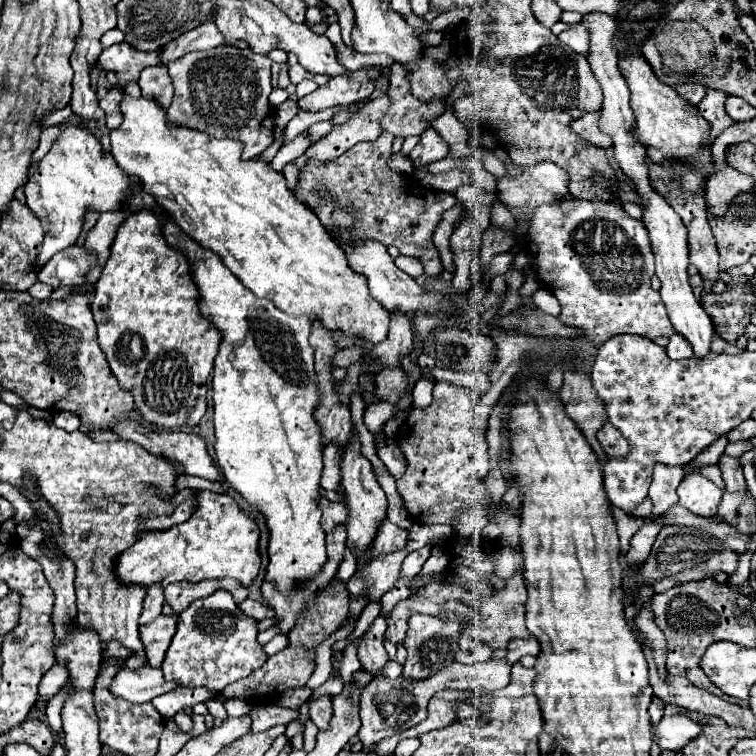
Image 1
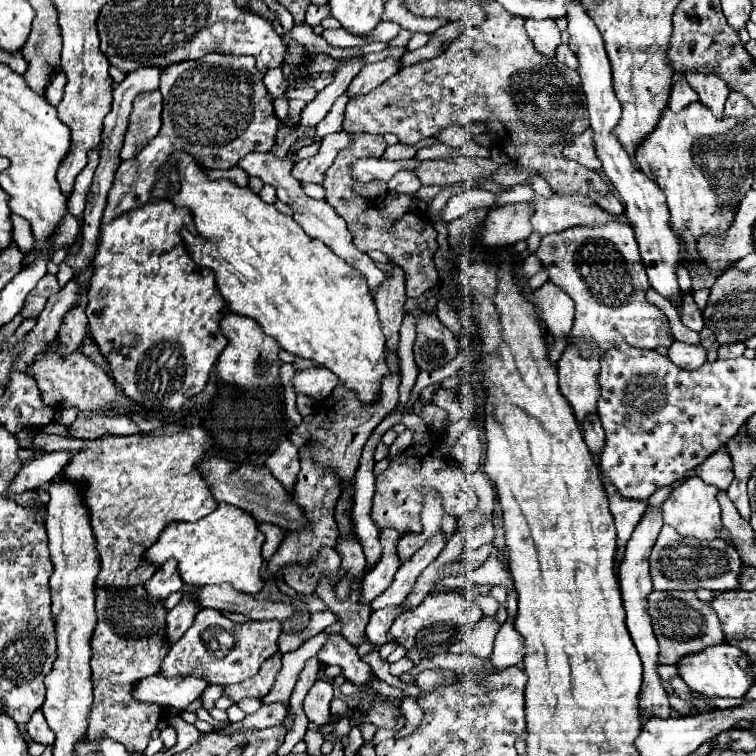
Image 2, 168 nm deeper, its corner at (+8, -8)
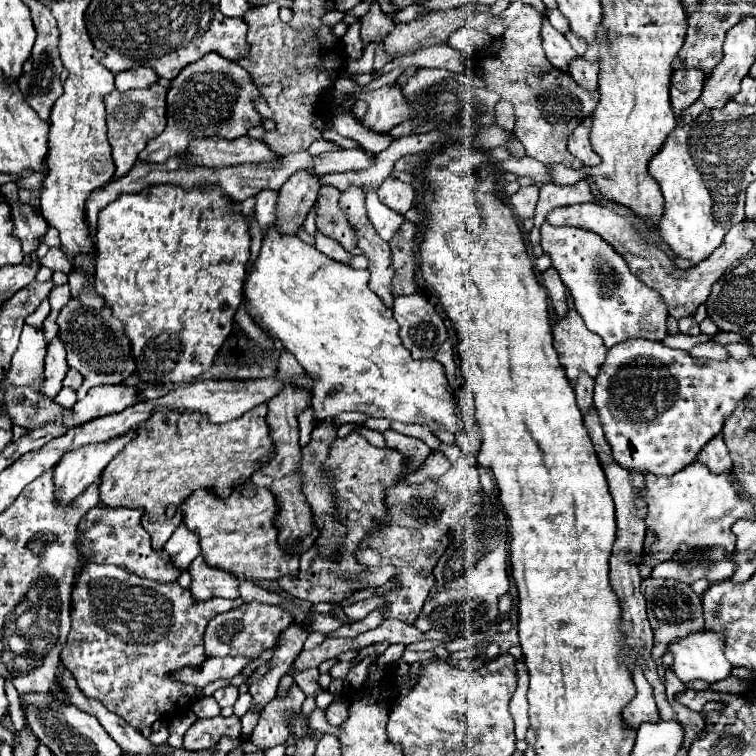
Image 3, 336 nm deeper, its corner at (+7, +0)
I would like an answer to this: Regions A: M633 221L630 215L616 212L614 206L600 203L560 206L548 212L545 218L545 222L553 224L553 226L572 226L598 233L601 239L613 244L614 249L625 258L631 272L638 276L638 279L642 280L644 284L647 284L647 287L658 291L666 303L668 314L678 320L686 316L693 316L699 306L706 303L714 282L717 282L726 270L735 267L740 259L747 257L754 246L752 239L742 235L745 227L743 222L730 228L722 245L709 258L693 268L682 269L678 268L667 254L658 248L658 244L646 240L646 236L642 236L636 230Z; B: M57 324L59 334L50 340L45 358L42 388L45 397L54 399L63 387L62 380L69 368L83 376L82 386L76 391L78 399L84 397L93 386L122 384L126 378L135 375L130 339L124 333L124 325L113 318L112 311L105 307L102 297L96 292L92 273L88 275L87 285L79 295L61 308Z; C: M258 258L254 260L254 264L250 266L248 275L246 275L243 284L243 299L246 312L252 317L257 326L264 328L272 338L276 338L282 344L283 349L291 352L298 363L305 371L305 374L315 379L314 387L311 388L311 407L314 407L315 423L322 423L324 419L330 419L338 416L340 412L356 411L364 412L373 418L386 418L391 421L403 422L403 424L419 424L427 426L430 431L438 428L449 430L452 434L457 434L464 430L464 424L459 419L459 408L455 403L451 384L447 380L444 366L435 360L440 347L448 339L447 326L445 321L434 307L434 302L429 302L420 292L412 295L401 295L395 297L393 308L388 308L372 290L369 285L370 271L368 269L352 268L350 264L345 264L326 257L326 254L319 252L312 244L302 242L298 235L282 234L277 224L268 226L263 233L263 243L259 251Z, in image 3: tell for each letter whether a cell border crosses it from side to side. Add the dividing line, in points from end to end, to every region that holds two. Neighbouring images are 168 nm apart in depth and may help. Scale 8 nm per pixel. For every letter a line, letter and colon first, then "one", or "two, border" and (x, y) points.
A: one
B: two, border (59, 334), (65, 344), (65, 359), (69, 367)
C: two, border (391, 308), (393, 319), (398, 325), (401, 343), (411, 355), (419, 359), (434, 359)

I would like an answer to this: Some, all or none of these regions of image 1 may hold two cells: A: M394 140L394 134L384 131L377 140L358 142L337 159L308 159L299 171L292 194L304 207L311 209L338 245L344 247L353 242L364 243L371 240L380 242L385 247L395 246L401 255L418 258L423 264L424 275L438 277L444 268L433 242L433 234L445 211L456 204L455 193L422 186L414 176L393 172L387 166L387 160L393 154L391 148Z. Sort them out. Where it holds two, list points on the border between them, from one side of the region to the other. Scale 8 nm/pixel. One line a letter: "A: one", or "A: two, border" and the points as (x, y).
A: one

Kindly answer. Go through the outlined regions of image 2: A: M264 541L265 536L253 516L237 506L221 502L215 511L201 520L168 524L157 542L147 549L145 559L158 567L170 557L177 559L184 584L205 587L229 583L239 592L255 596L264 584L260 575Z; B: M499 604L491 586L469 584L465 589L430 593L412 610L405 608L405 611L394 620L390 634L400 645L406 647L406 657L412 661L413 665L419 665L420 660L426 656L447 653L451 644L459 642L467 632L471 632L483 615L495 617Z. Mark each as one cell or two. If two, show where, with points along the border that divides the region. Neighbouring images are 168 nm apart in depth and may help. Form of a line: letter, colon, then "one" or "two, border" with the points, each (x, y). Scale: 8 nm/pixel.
A: one
B: two, border (492, 594), (483, 595), (476, 601), (484, 614)

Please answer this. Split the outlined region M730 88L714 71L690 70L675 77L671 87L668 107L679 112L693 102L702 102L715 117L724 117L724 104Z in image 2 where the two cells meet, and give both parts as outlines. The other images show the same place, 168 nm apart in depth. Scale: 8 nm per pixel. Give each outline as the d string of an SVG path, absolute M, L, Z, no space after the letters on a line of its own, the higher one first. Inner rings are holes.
M690 70L683 74L685 80L698 93L699 101L714 114L724 117L724 104L730 94L730 88L714 71L699 72Z
M683 75L675 77L671 87L668 107L672 112L679 112L689 104L699 101L698 93L685 80Z

